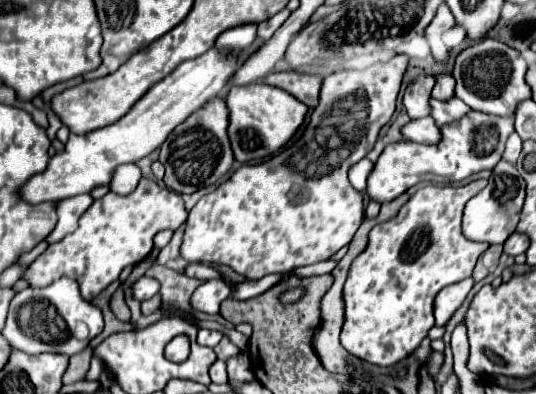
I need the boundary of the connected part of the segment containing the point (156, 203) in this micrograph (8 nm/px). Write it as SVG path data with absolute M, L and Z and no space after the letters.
M142 178L138 188L128 196L108 192L104 198L94 200L90 210L84 214L84 222L64 240L50 244L48 250L30 264L24 278L30 280L32 286L48 286L56 278L68 274L78 280L82 298L92 300L118 280L120 272L128 264L138 264L152 252L152 238L156 232L166 228L178 230L186 216L188 212L178 192L158 186L154 180Z

